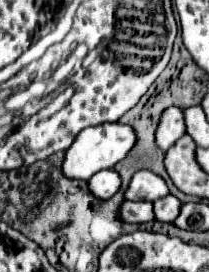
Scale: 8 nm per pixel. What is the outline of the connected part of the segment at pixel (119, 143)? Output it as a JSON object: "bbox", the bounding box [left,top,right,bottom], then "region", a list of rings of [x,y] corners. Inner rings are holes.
{"bbox":[61,122,137,180],"region":[[[119,122],[85,128],[85,130],[81,130],[81,134],[77,134],[77,138],[69,146],[69,150],[65,150],[65,158],[63,158],[63,166],[61,166],[63,176],[71,178],[71,180],[89,180],[99,170],[109,170],[119,160],[123,160],[125,154],[133,148],[135,140],[137,138],[135,138],[133,128],[119,124]]]}

